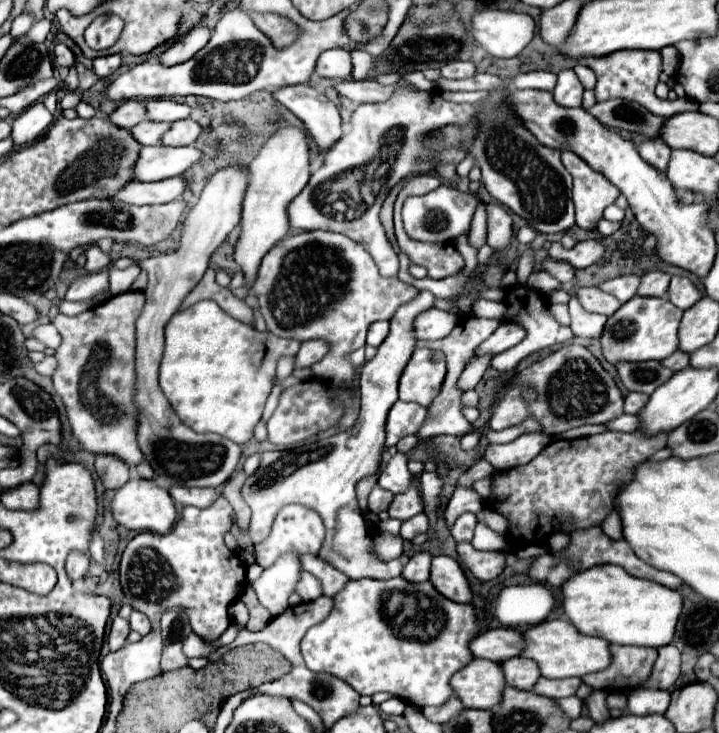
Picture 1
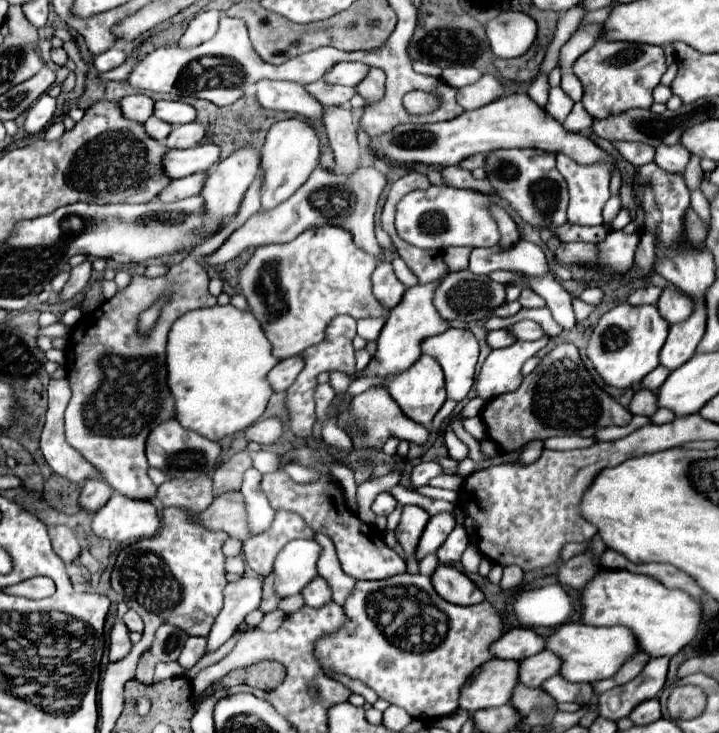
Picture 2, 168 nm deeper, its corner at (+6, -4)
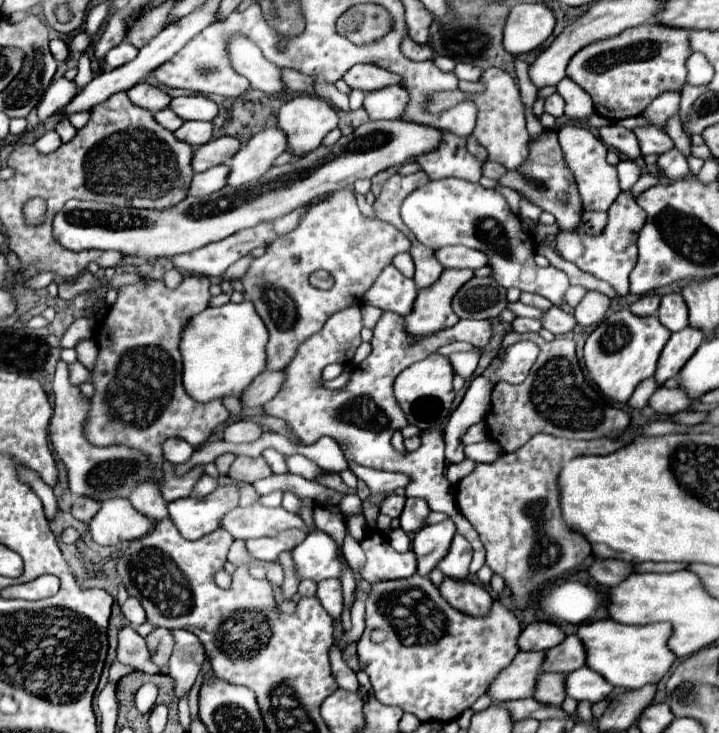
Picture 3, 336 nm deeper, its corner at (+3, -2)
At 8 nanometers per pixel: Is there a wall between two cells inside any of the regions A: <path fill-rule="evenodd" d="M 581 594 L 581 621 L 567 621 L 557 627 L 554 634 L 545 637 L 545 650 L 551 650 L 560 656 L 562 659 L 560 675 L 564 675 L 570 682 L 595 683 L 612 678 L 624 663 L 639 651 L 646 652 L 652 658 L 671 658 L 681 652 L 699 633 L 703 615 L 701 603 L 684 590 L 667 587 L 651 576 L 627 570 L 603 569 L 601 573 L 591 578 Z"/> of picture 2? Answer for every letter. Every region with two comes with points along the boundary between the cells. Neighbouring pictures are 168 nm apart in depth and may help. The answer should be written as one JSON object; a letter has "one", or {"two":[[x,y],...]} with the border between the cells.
{"A":{"two":[[580,621],[589,625],[625,625],[634,634],[640,650]]}}

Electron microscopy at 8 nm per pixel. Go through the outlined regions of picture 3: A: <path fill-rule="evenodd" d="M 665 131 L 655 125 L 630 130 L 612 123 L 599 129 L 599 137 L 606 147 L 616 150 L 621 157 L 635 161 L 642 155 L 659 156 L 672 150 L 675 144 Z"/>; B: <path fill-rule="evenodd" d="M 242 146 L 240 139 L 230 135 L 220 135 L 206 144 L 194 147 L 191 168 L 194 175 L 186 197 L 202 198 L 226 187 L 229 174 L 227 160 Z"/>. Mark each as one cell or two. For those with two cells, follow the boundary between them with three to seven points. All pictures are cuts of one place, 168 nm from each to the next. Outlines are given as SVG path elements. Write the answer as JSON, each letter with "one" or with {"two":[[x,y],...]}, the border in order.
{"A":{"two":[[633,130],[632,132],[638,140],[639,150],[642,154]]},"B":{"two":[[226,163],[210,167],[194,173]]}}

